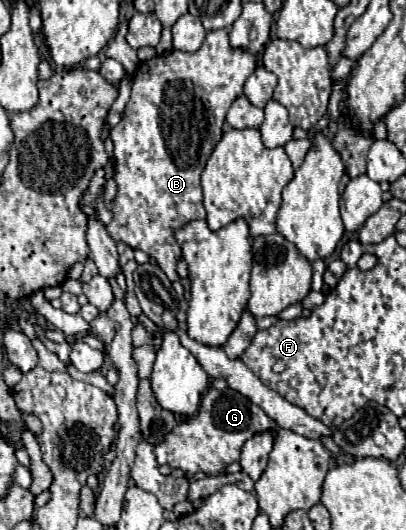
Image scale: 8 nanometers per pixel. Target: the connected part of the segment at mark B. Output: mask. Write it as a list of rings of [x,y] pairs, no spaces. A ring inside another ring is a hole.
[[[220,29],[220,31],[208,31],[202,47],[194,53],[188,53],[188,51],[176,51],[172,49],[170,53],[166,55],[156,55],[152,57],[150,61],[144,61],[138,65],[136,69],[136,75],[134,75],[134,83],[132,83],[132,97],[124,109],[124,115],[122,115],[122,121],[110,129],[110,139],[114,143],[114,157],[118,159],[118,165],[116,165],[116,183],[118,183],[118,195],[116,195],[116,213],[114,213],[114,219],[112,223],[108,225],[108,233],[114,241],[124,241],[128,243],[132,249],[142,249],[144,253],[148,253],[150,257],[156,259],[156,263],[162,267],[162,271],[168,275],[170,281],[180,281],[178,273],[176,273],[176,263],[180,261],[180,247],[176,245],[176,239],[174,239],[174,229],[186,225],[188,221],[192,219],[204,219],[206,217],[206,211],[204,211],[204,205],[202,205],[202,187],[200,187],[200,173],[212,153],[212,149],[216,147],[216,143],[220,141],[222,137],[222,127],[224,127],[224,119],[226,119],[226,111],[228,107],[232,105],[232,101],[242,93],[242,87],[246,83],[246,79],[252,75],[256,67],[256,57],[248,51],[248,49],[234,49],[228,41],[228,29]],[[172,85],[186,85],[186,93],[184,97],[182,95],[170,95],[168,91],[172,89]]]

